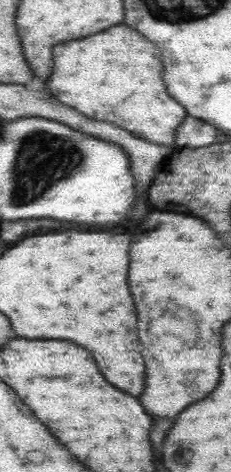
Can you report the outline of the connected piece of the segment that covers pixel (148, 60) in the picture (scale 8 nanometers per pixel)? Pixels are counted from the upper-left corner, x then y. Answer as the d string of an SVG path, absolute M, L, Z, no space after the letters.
M118 25L102 33L96 33L92 37L66 41L54 47L52 61L54 61L54 71L46 87L60 103L74 107L86 117L92 117L98 121L110 121L150 143L176 148L174 133L176 133L176 127L184 121L186 111L170 95L166 95L164 83L162 83L162 61L156 57L156 45L150 43L146 37L142 37L138 31L130 29L128 25Z

